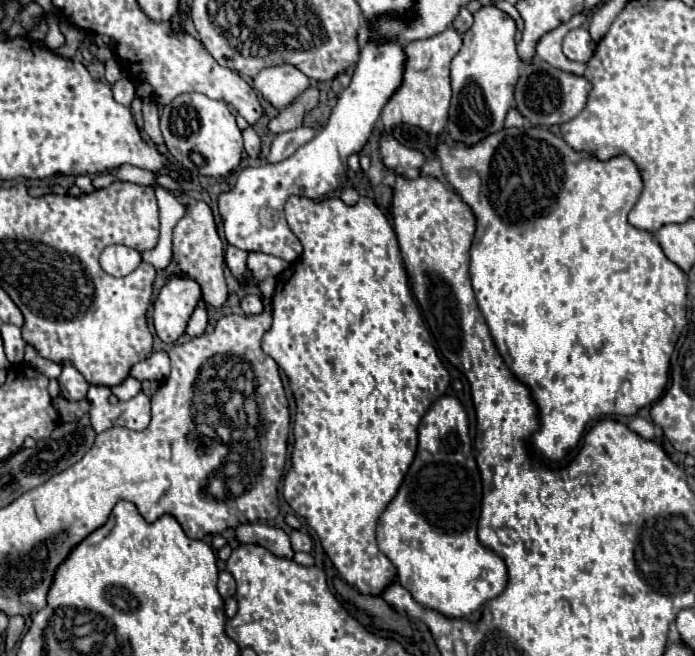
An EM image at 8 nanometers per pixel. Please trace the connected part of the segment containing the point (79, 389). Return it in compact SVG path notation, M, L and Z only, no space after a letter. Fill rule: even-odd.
M69 363L63 365L63 371L59 375L59 389L63 393L65 399L69 401L79 401L87 395L87 389L89 389L89 383L85 381L85 377Z

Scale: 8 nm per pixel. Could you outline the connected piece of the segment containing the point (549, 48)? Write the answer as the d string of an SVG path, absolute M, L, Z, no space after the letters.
M583 13L576 14L570 21L557 27L555 31L545 33L539 43L537 43L537 57L541 57L543 61L549 61L553 67L559 67L563 71L575 73L575 75L583 75L586 64L569 61L562 52L563 37L570 29L582 26L587 21L587 17Z

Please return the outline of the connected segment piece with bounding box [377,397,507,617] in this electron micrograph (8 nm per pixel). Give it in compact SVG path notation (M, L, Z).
M441 397L433 403L419 425L419 447L397 495L385 507L377 523L377 545L397 569L399 583L411 597L445 617L465 617L477 611L485 601L497 597L507 585L505 561L483 547L477 539L477 521L481 511L481 477L469 437L469 421L455 397Z

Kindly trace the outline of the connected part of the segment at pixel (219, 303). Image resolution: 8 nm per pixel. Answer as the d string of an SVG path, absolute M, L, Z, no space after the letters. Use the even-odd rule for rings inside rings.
M197 201L195 205L191 205L187 209L189 209L189 213L183 219L179 219L173 229L173 257L177 259L179 269L201 285L203 301L207 305L219 309L227 303L227 297L229 297L225 275L223 275L223 267L225 267L223 243L217 235L213 213L205 201Z

